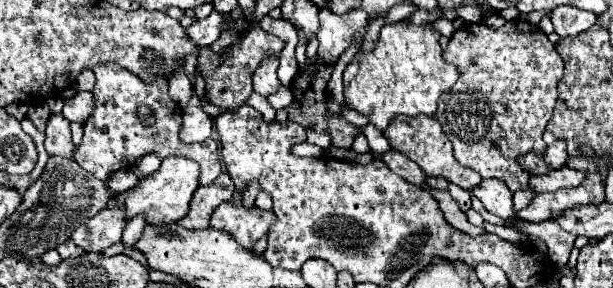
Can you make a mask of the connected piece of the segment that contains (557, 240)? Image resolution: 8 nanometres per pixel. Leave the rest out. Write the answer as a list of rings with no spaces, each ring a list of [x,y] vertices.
[[[518,221],[518,227],[530,237],[540,237],[546,241],[548,255],[556,267],[564,267],[568,263],[570,251],[576,241],[574,233],[564,231],[556,221],[542,221],[542,223]]]

